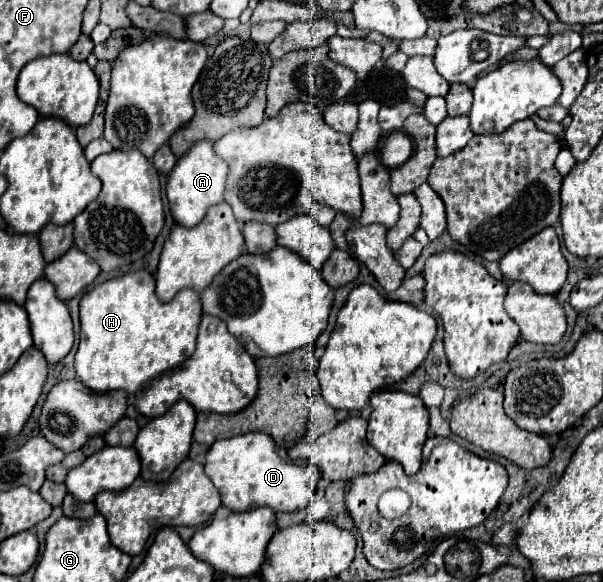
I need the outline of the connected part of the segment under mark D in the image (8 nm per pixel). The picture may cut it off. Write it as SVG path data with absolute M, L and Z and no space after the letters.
M254 432L254 434L244 434L228 440L216 440L206 456L206 474L212 480L212 484L220 490L222 494L222 504L230 508L232 512L244 512L260 506L268 506L274 512L300 512L312 502L312 494L316 484L322 478L322 472L318 468L312 468L308 462L292 462L286 454L284 448L276 446L274 440L268 434Z

